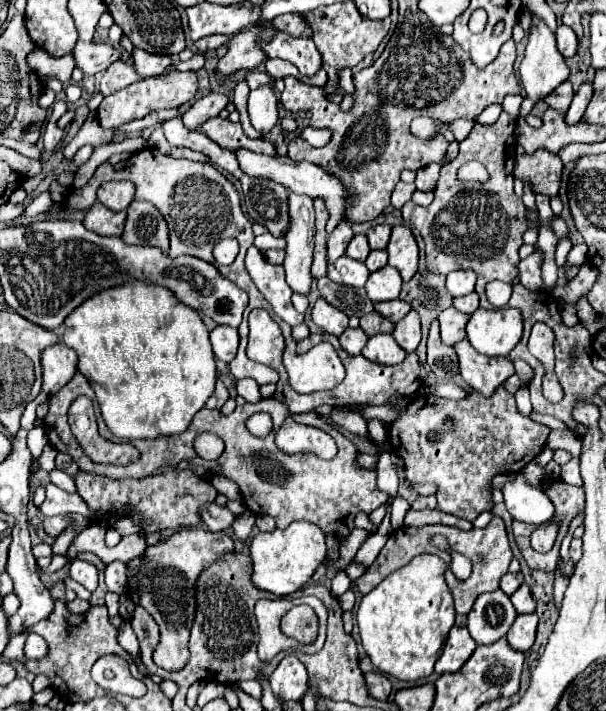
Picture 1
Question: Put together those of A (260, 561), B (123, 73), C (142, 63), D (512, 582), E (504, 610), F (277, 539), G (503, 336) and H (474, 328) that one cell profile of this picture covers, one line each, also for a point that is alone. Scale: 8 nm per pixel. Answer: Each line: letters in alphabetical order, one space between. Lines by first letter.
A F
B
C
D
E
G H

